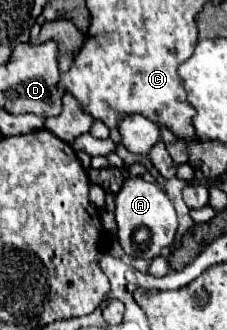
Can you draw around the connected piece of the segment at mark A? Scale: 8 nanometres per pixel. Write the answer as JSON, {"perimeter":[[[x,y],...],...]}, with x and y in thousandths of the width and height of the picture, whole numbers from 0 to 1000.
{"perimeter":[[[617,533],[564,539],[537,558],[529,582],[511,588],[502,612],[511,612],[502,655],[511,655],[511,685],[520,685],[511,715],[564,776],[670,788],[714,764],[714,752],[731,752],[767,733],[767,709],[784,691],[775,636],[767,636],[767,618],[749,612],[749,600],[687,558],[643,552]]]}

